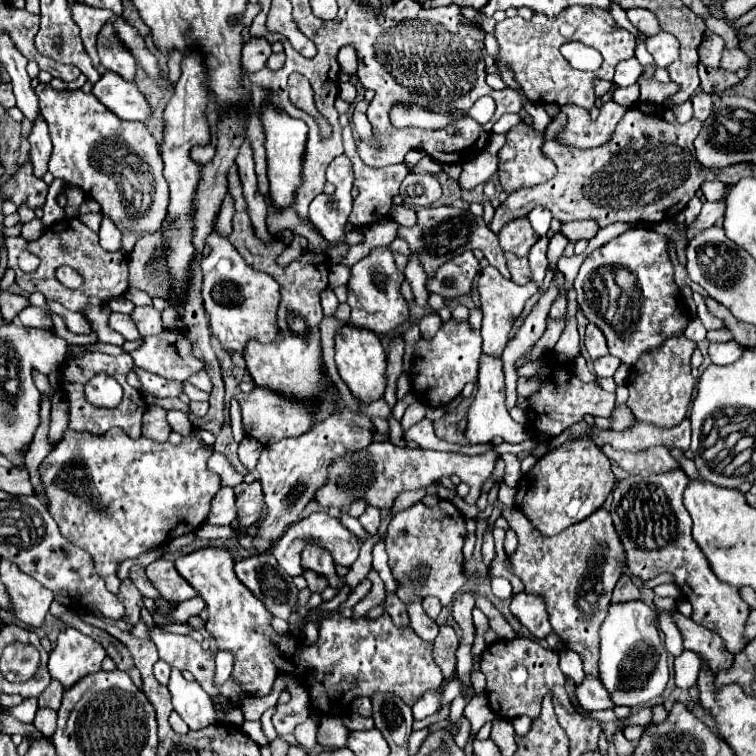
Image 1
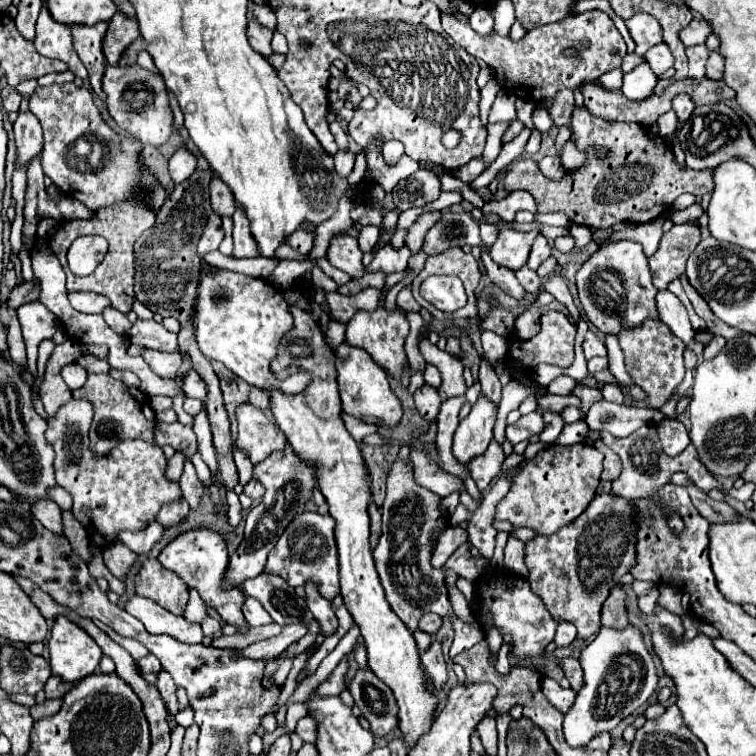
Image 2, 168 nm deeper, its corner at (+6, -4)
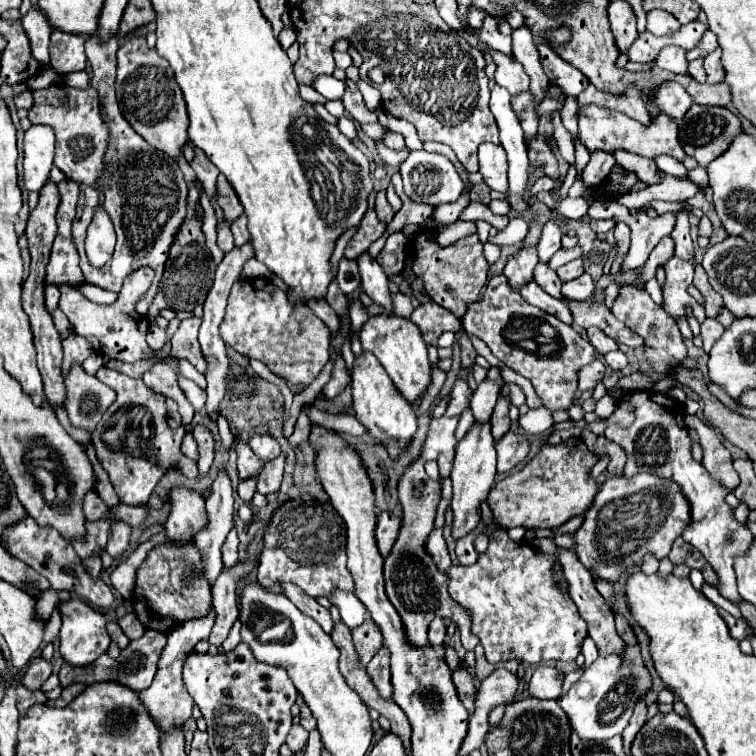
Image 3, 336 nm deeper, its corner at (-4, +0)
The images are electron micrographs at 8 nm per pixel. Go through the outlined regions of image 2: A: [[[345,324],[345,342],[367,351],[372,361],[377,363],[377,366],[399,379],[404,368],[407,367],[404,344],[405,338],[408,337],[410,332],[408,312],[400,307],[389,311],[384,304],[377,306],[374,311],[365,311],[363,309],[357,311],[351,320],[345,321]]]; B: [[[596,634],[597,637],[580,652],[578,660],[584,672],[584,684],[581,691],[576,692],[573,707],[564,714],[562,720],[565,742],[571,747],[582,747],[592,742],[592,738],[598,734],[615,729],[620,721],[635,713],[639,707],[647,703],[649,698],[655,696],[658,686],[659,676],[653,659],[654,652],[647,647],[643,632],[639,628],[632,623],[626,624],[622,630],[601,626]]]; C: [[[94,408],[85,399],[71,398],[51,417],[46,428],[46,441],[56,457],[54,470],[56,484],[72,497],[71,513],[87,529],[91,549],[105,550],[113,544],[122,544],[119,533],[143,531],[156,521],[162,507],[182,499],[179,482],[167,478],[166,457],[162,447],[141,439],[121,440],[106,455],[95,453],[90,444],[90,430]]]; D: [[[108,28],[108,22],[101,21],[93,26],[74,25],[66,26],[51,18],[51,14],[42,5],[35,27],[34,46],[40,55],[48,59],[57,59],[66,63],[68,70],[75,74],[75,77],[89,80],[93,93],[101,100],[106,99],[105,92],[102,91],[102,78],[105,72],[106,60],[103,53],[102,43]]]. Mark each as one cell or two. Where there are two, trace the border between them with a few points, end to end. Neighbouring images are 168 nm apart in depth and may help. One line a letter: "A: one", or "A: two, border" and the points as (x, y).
A: one
B: one
C: one
D: two, border (70, 26), (73, 50), (86, 70), (88, 78)

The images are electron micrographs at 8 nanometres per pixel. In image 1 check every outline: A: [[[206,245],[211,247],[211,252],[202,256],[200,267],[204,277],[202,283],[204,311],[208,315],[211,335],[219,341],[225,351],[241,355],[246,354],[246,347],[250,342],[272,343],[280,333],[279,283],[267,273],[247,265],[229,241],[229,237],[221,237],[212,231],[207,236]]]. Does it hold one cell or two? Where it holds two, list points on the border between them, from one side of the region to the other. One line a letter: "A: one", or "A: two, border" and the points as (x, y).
A: one

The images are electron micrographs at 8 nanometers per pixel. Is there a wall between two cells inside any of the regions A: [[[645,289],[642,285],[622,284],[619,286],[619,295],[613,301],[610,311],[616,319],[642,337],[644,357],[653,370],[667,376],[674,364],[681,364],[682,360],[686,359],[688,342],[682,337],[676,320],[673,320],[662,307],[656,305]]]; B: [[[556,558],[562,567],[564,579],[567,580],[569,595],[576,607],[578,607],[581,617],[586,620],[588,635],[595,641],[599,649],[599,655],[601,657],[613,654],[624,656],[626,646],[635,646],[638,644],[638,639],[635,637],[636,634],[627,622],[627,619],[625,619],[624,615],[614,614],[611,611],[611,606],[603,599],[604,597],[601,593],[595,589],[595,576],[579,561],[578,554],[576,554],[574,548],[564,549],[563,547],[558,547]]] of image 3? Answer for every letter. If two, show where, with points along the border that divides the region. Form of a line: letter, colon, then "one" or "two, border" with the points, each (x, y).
A: one
B: two, border (614, 614), (615, 630), (626, 645)

